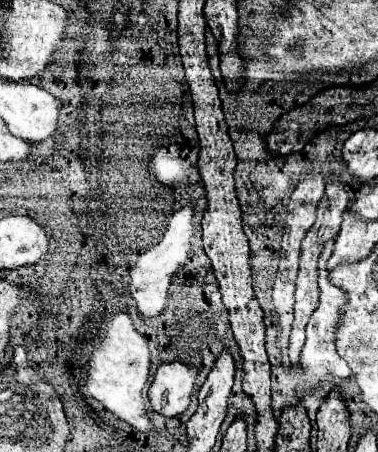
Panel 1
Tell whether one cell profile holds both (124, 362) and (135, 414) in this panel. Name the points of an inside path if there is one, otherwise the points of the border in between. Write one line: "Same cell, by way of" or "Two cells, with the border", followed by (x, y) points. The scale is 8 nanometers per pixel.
Same cell, by way of (124, 388)

